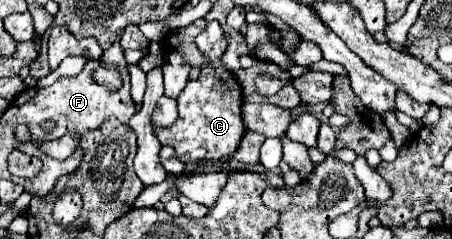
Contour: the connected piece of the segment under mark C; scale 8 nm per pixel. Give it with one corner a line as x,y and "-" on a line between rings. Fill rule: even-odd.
209,22
205,30
197,36
199,50
209,56
209,60
201,68
201,76
197,80
189,80
187,88
179,96
179,118
167,130
155,130
161,144
171,146
177,152
181,162
207,162
207,160
221,160
235,152
239,140
243,138
245,126
241,120
241,86
231,72
223,68
219,56
225,52
227,42
223,30
217,22

